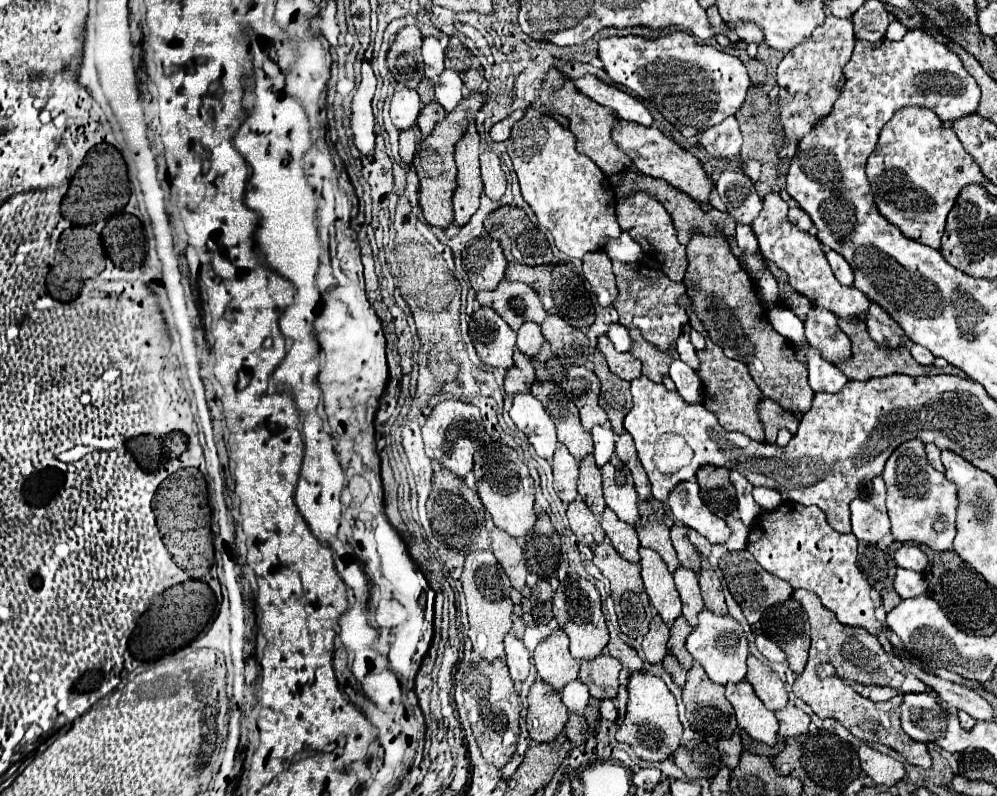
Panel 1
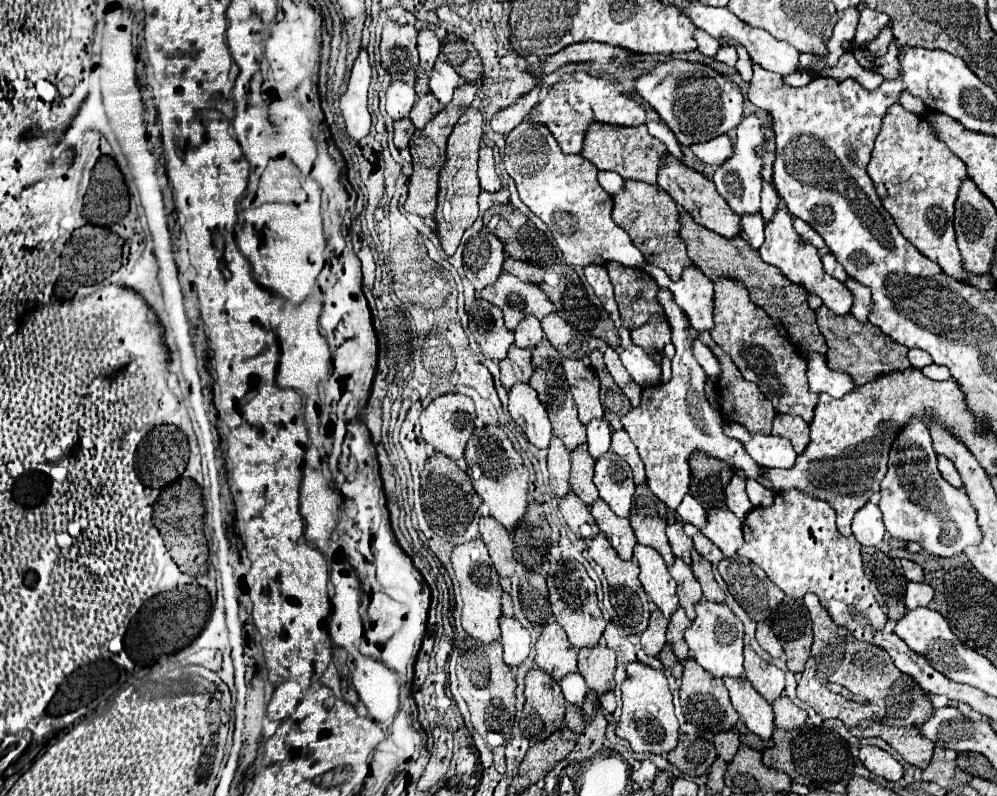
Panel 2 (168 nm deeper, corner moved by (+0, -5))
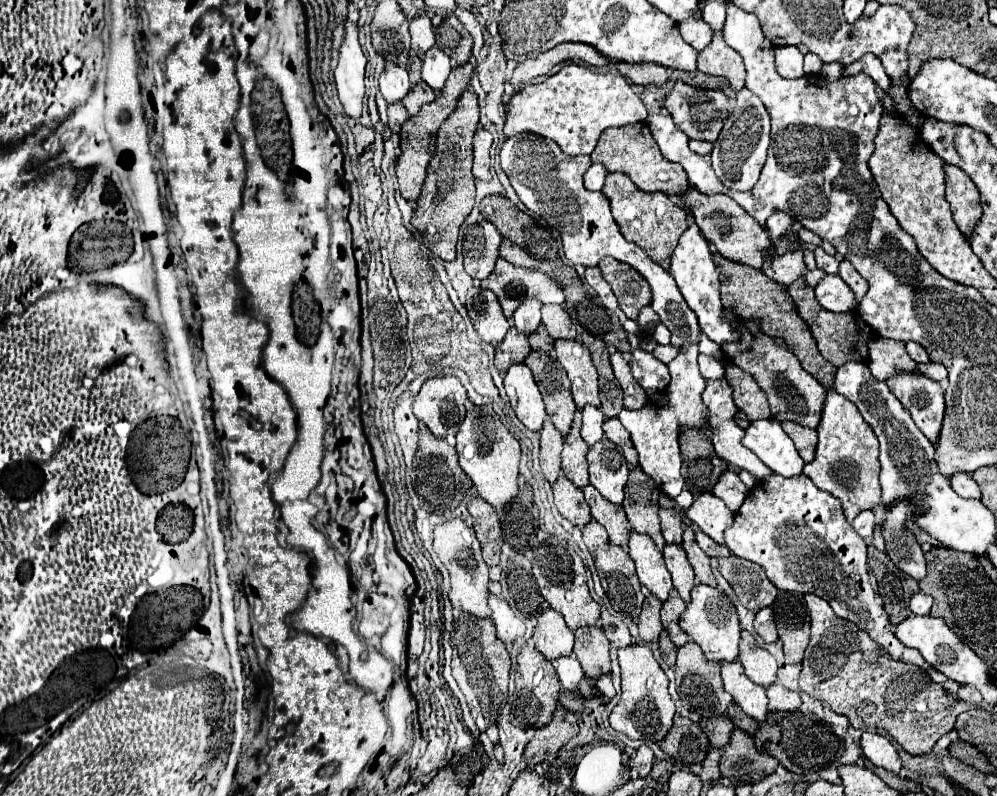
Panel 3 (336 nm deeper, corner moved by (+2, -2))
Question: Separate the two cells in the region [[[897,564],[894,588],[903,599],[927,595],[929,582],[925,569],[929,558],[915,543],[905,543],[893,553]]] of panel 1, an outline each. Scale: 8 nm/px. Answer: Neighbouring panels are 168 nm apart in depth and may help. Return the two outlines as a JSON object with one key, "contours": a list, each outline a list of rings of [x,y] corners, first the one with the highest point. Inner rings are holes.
{"contours":[[[[905,543],[893,553],[893,560],[897,567],[913,572],[925,573],[929,558],[915,543]]],[[[897,567],[894,588],[903,599],[911,599],[927,595],[929,582],[925,573]]]]}

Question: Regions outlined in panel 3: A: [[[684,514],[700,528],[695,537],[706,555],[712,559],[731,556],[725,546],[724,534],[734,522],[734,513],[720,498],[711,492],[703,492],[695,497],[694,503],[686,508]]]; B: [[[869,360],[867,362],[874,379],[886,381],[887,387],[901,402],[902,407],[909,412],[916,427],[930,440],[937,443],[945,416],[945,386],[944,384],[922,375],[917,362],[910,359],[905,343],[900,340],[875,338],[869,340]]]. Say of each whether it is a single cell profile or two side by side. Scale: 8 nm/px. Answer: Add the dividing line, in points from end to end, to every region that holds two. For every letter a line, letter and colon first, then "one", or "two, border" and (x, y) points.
A: two, border (700, 531), (703, 531), (711, 539), (724, 545)
B: two, border (918, 371), (898, 370), (884, 380)

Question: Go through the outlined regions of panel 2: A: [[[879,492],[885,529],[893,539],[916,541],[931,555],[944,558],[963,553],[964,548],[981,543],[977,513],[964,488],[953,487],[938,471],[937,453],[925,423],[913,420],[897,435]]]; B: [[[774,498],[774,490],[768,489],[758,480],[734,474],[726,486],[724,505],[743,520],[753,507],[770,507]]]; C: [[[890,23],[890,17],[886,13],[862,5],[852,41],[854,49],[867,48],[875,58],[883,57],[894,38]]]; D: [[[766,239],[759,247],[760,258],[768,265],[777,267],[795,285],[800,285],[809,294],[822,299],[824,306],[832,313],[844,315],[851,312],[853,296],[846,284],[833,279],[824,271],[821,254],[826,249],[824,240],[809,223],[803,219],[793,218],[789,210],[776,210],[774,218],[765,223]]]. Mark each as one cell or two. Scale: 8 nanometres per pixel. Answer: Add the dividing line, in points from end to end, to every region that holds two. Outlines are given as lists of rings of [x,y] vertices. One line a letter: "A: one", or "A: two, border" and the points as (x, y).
A: one
B: two, border (747, 478), (745, 480), (745, 492), (753, 506)
C: two, border (888, 25), (876, 36), (865, 47)
D: two, border (793, 218), (792, 225), (795, 232), (805, 242), (816, 246), (821, 251)

